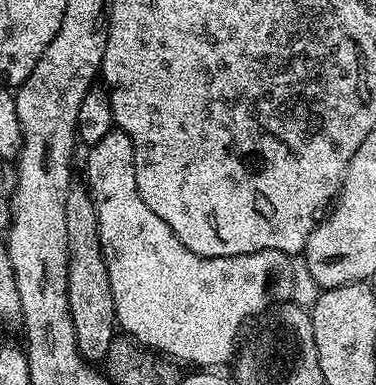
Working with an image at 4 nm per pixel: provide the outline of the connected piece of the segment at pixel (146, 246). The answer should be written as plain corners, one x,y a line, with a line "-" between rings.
117,128
110,130
104,140
89,147
85,153
84,185
90,191
96,208
104,264
108,264
108,284
112,284
114,316
121,333
171,363
190,366
186,368
222,368
218,366
226,361
229,363
235,357
234,341
246,317
265,308
270,277
274,270
287,269
287,255
278,250
261,250
223,258
196,256
196,252
184,248
184,244
176,240
176,232
172,232
172,228
168,228
168,224
164,224
164,220
160,220
160,216
144,204
136,188
132,140
124,131

